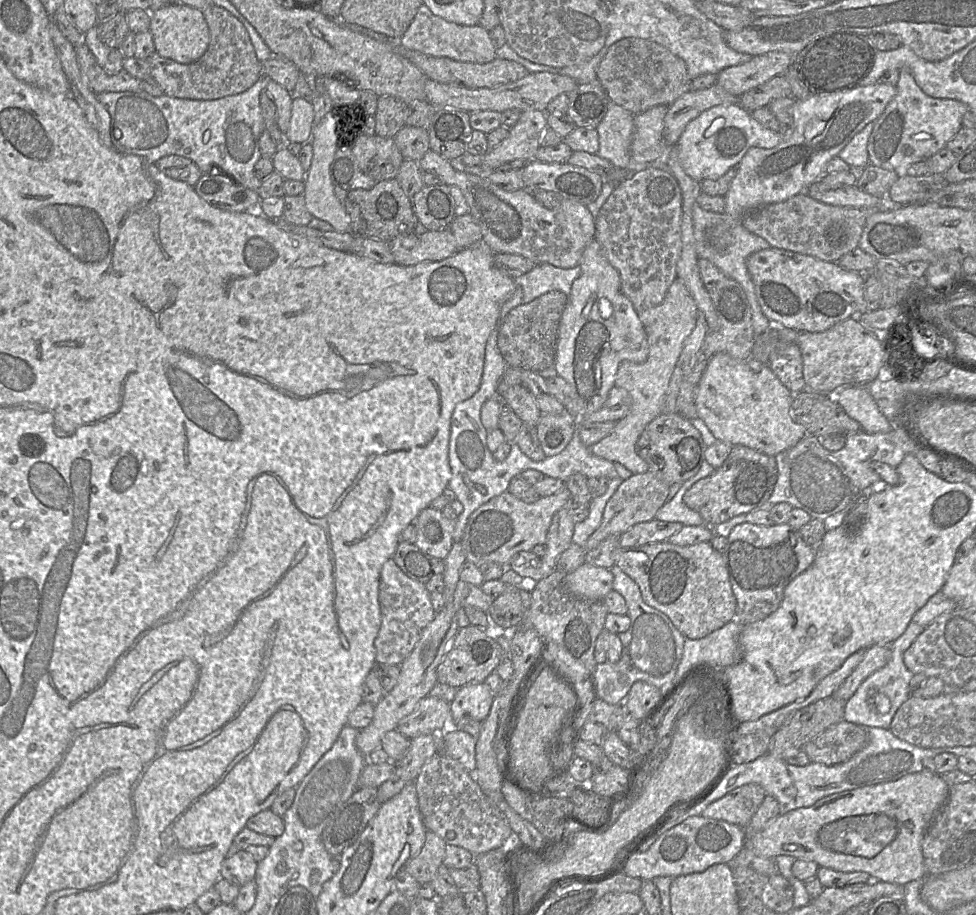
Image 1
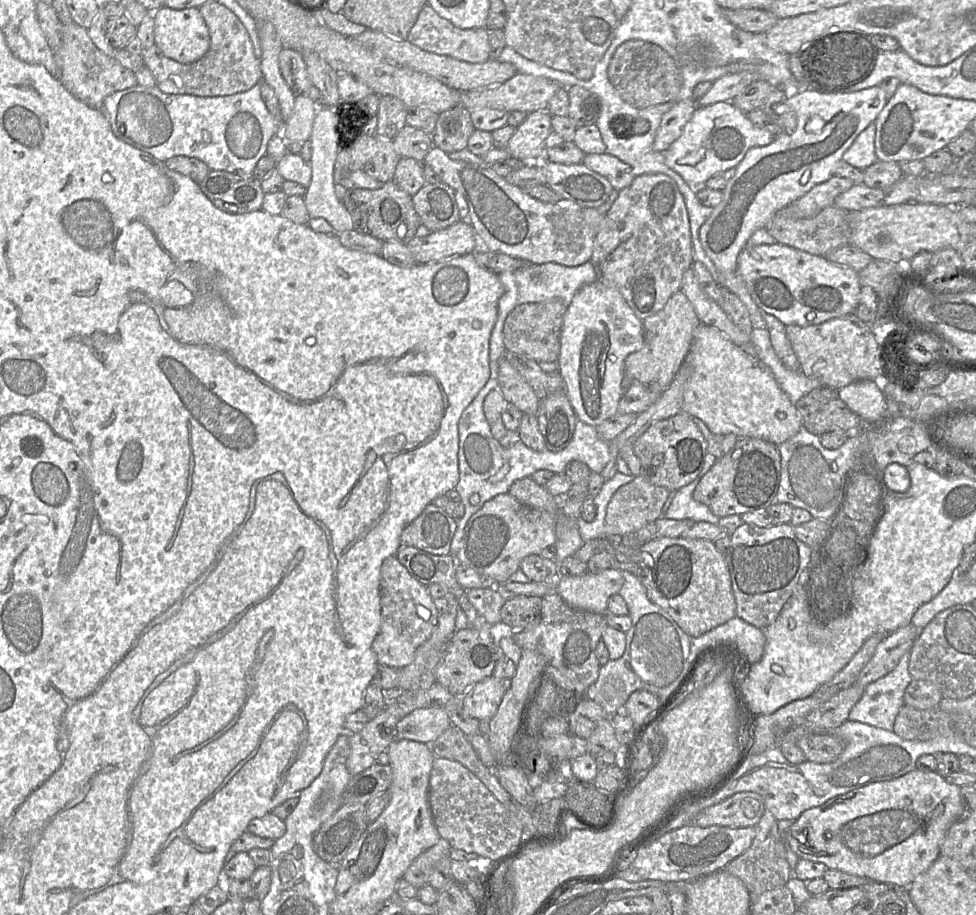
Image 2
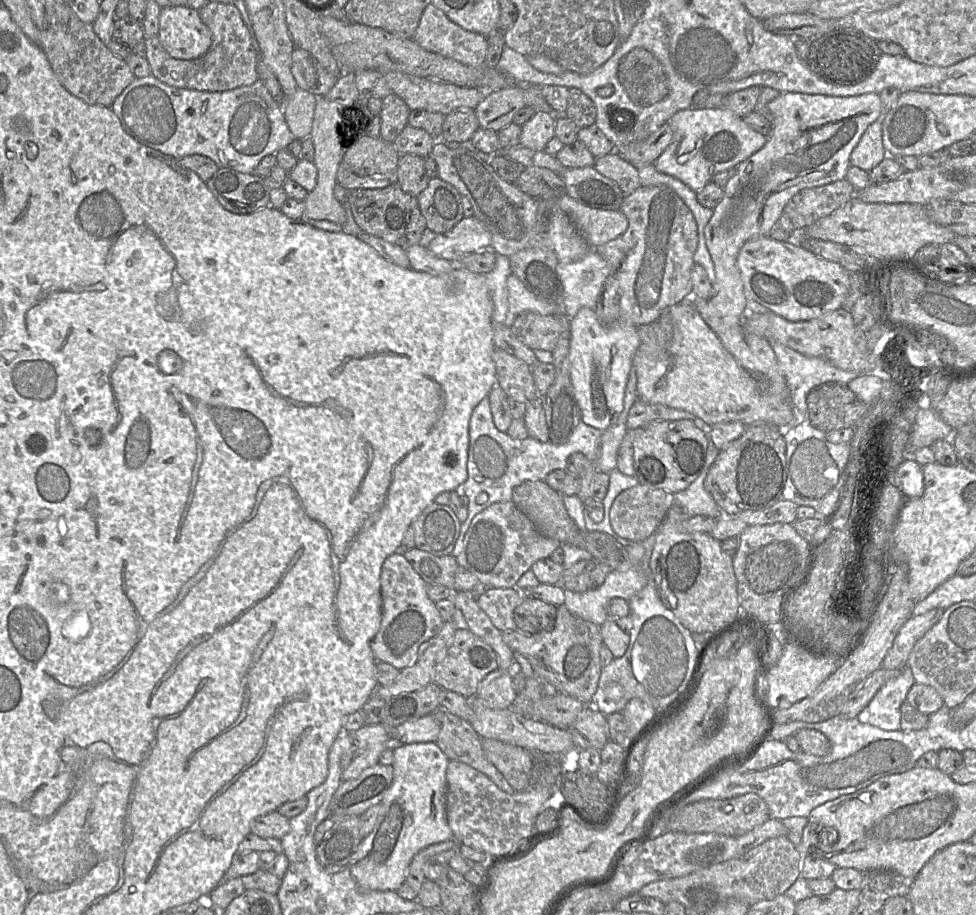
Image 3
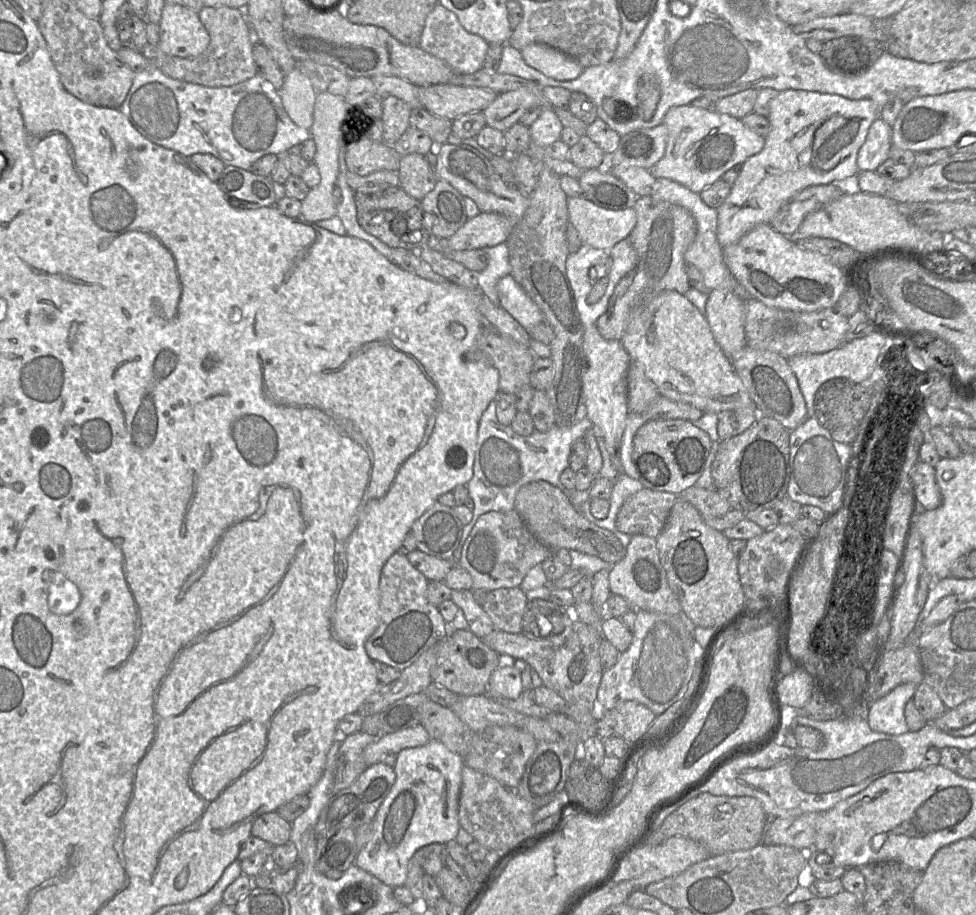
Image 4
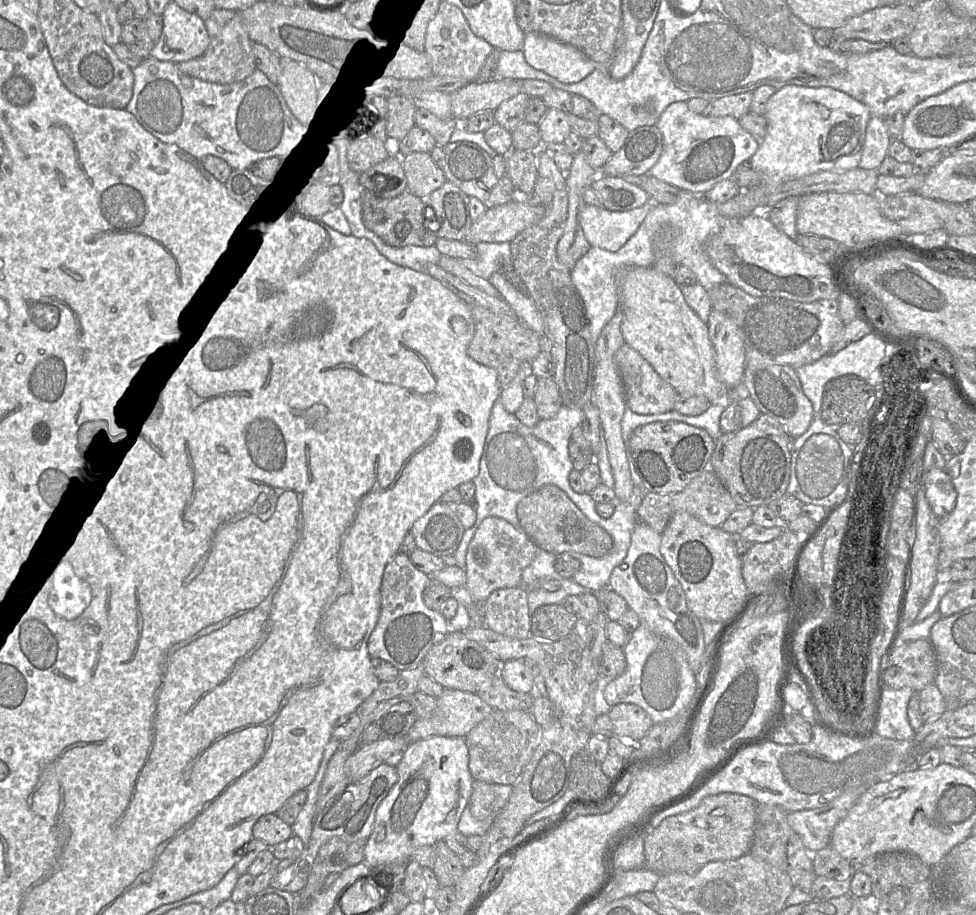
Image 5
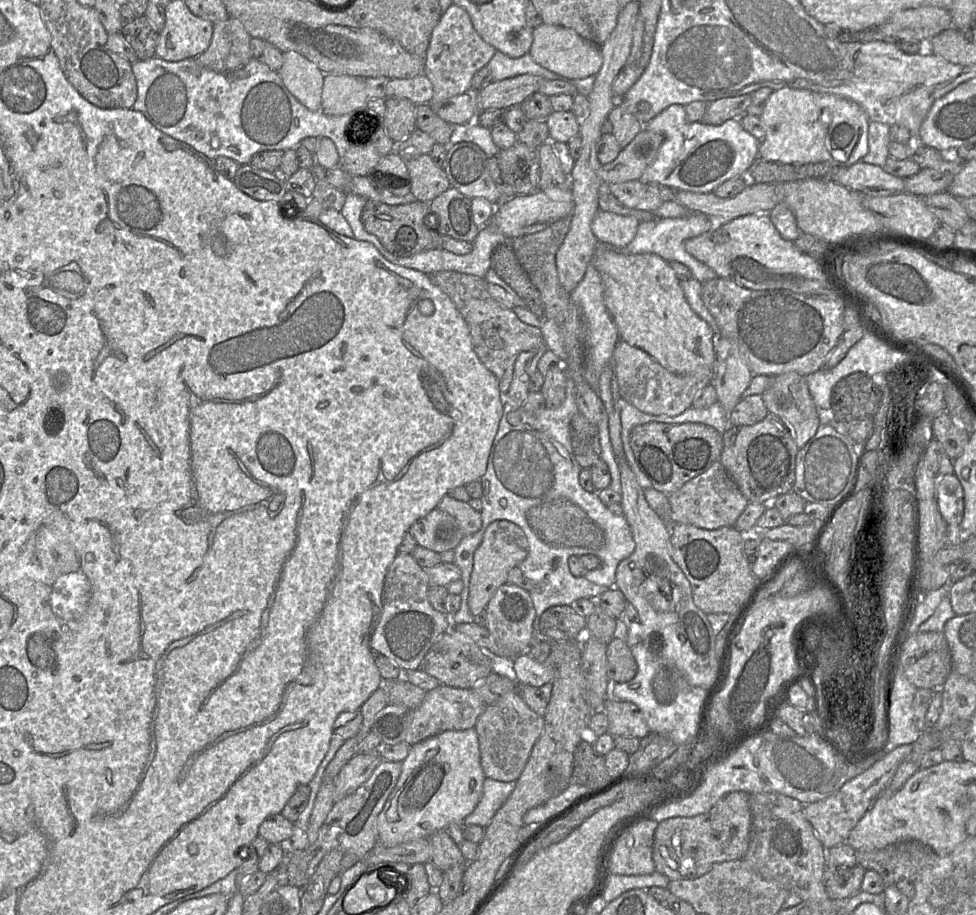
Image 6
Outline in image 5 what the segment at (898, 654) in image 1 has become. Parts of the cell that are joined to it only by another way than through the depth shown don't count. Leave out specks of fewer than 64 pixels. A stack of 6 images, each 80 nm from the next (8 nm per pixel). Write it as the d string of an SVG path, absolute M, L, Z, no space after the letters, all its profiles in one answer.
M910 687L882 688L874 733L889 739L912 740L916 732L909 724L907 705L914 693Z

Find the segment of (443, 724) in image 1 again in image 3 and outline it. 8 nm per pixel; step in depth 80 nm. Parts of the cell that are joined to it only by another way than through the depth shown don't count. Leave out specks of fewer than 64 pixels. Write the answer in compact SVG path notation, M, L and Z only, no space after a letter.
M428 714L391 729L387 748L393 750L403 744L436 742L439 732L439 721L434 714Z

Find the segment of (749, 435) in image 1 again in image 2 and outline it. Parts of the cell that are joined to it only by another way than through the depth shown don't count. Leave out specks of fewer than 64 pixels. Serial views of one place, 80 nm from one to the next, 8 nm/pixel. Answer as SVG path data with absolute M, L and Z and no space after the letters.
M701 323L694 331L685 361L690 365L690 378L684 391L682 412L700 418L713 434L735 434L780 445L800 430L801 417L795 405L777 383L771 369L752 353L751 341L749 348L742 348L717 328Z

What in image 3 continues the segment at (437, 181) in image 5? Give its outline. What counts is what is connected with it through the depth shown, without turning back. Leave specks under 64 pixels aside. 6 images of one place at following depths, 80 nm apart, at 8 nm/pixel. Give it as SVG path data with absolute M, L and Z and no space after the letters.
M400 155L394 181L404 192L416 197L427 187L429 180L423 158Z

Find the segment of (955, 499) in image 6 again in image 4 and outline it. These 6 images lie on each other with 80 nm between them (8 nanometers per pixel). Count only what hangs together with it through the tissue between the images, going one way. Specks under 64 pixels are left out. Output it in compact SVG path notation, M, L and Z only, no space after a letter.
M918 461L910 471L917 505L926 510L933 510L942 502L941 493L935 479L935 468L923 461Z

